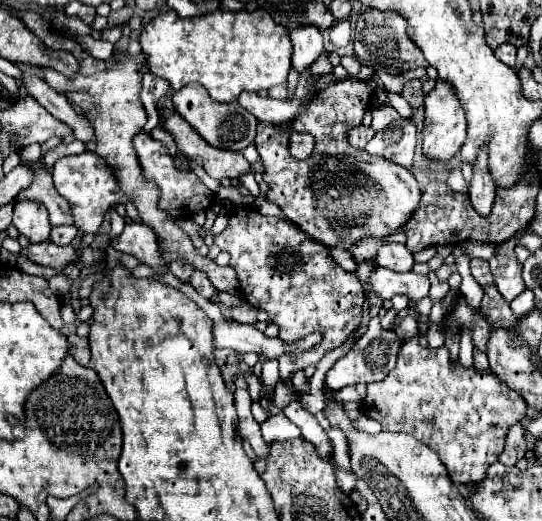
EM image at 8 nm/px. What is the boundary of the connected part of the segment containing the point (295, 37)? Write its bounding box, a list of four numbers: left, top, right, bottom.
[289,25,325,73]

